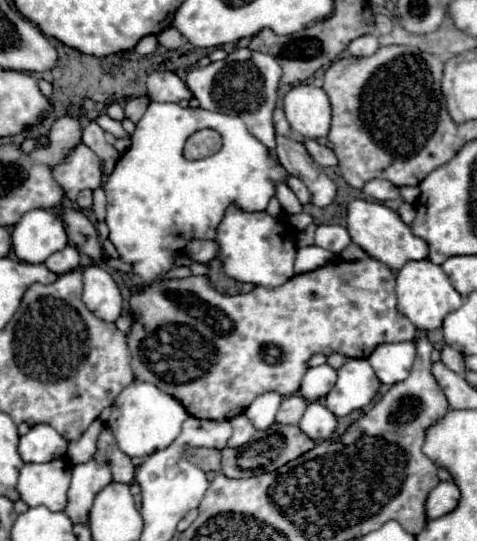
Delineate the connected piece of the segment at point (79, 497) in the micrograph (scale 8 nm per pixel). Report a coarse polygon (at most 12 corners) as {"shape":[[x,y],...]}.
{"shape":[[95,459],[75,465],[65,513],[87,523],[93,497],[111,483]]}

